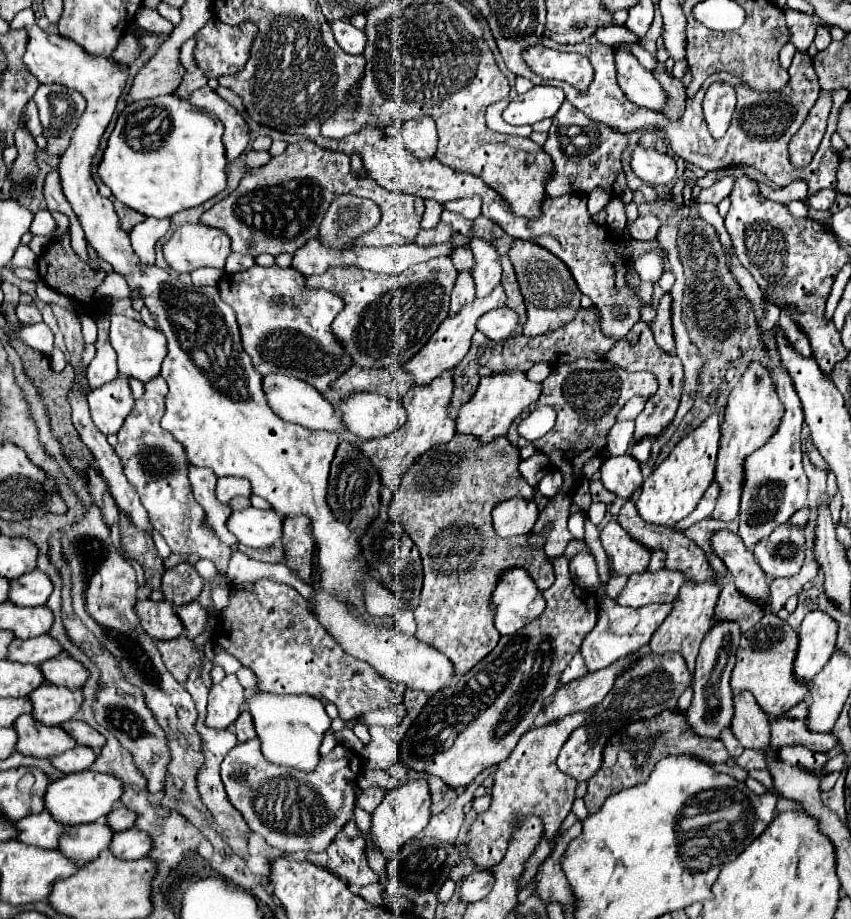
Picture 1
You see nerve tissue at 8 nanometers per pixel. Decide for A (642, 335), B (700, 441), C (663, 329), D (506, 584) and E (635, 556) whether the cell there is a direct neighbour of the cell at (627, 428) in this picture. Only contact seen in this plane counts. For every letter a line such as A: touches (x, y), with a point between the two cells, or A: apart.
A: touches (633, 431)
B: apart
C: apart
D: apart
E: apart

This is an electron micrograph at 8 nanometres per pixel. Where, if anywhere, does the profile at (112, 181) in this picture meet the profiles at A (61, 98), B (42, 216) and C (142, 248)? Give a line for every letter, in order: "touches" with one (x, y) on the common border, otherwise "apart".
A: apart
B: apart
C: touches (157, 217)

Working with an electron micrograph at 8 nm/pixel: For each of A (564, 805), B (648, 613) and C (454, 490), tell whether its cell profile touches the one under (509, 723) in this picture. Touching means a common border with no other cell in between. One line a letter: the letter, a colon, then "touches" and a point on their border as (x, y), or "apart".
A: touches (513, 749)
B: touches (596, 620)
C: touches (481, 659)

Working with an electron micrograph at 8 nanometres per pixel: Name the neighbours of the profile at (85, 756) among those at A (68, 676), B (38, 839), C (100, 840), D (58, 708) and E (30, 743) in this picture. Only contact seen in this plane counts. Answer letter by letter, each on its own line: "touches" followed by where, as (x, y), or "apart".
A: apart
B: apart
C: apart
D: apart
E: touches (64, 752)

